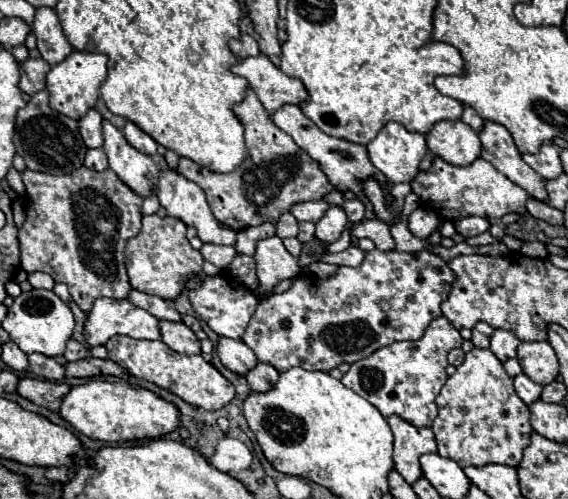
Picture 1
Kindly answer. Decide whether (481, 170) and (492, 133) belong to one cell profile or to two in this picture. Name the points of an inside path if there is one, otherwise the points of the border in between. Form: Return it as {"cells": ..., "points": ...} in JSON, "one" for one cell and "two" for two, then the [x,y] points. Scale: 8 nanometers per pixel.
{"cells":"two","points":[[480,157],[490,162],[508,180],[524,188],[528,192],[529,197]]}

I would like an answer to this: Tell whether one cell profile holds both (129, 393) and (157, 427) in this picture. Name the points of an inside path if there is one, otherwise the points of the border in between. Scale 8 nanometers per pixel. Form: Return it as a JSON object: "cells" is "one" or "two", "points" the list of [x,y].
{"cells":"one","points":[[142,419],[156,428]]}

